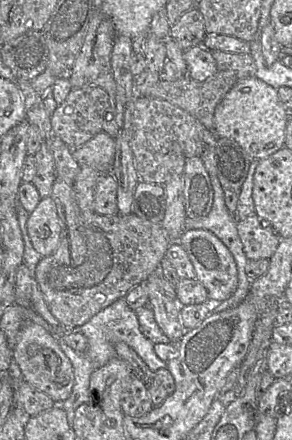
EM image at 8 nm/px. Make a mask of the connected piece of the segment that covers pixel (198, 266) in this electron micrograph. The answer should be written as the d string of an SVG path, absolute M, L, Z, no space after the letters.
M205 229L185 230L178 240L193 264L196 279L206 288L208 302L220 303L230 298L238 286L236 262L223 242Z

